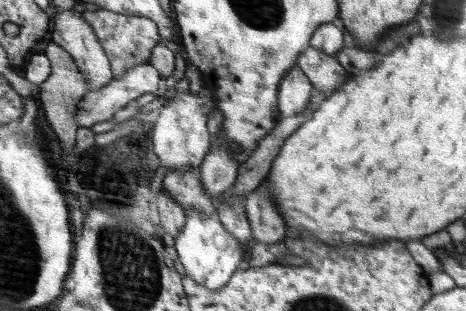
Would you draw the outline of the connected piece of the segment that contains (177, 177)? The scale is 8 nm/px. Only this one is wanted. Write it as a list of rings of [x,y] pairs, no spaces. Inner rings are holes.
[[[171,169],[165,171],[162,181],[163,192],[172,195],[178,203],[185,209],[185,214],[189,214],[189,209],[203,211],[206,215],[216,213],[211,195],[205,191],[201,185],[201,170],[197,169]]]

